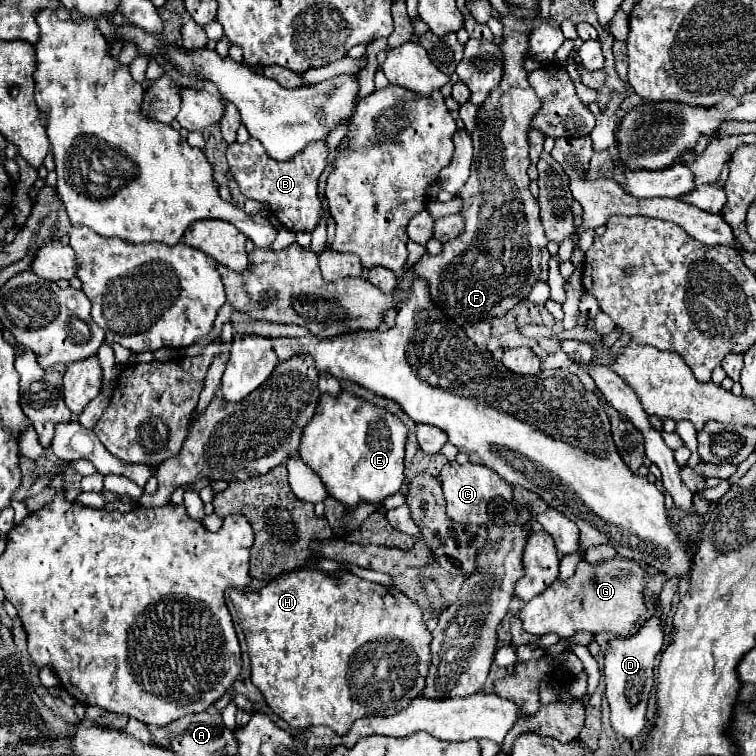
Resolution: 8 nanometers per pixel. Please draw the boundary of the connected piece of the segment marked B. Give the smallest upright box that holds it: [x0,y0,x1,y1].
[227,138,329,233]

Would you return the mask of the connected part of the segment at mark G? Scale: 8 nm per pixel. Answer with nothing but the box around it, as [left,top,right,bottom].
[519,560,647,638]

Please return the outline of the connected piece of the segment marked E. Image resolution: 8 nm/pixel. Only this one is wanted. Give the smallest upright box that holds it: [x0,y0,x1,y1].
[299,392,407,504]

